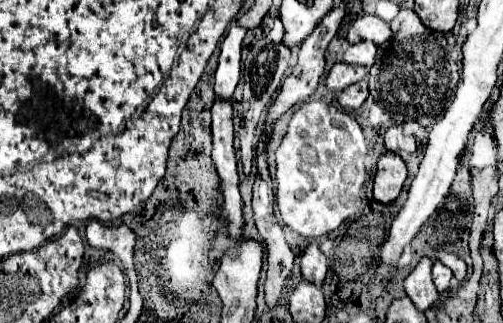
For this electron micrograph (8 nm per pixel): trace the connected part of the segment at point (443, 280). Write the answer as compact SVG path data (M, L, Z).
M435 262L433 264L433 282L437 286L439 292L445 292L449 288L449 282L451 282L451 270L447 266L443 266L441 262Z

